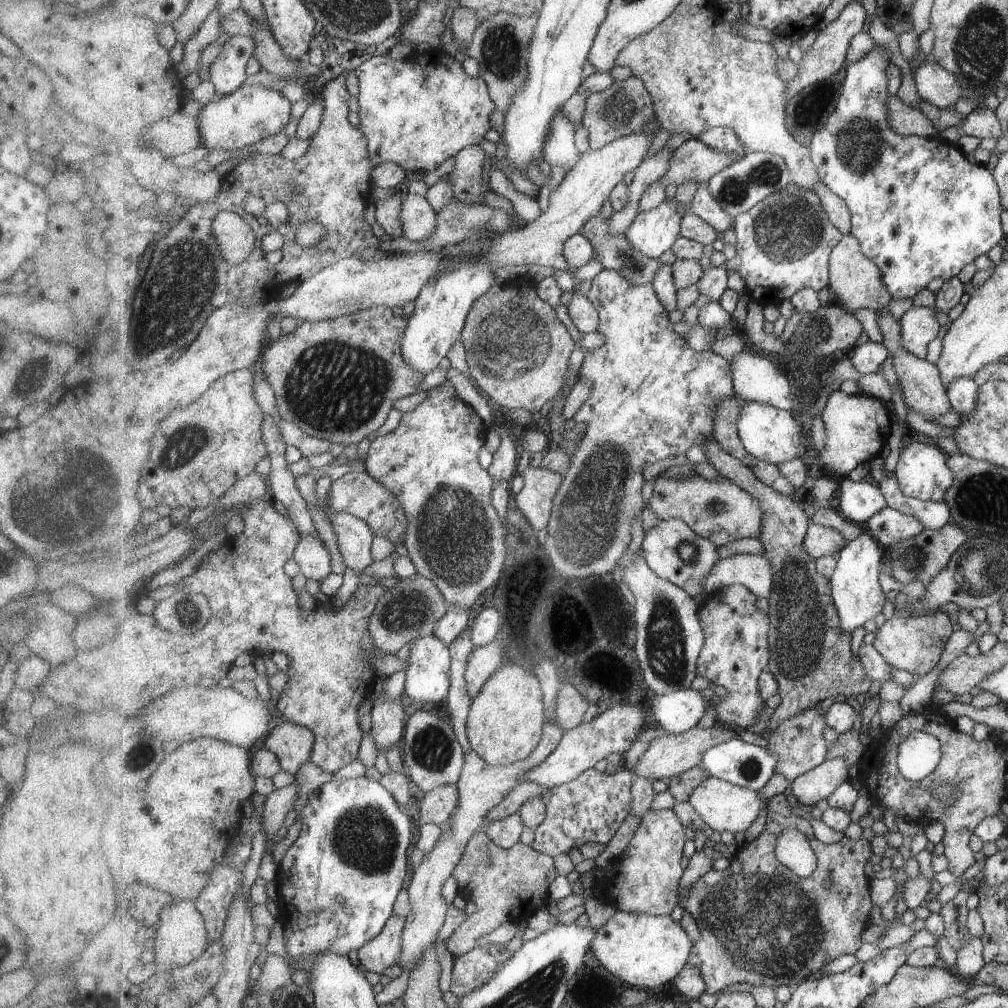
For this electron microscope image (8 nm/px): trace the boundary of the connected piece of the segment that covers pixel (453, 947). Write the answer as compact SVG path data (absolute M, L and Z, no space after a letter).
M487 830L477 832L469 842L454 874L454 878L458 882L458 893L466 902L472 901L475 903L477 910L471 916L466 917L466 920L447 938L446 947L448 951L454 958L467 954L467 952L471 952L471 950L478 947L479 940L483 936L491 934L503 924L514 923L519 925L521 921L527 922L539 910L551 907L549 886L553 884L553 880L557 876L560 875L556 868L556 861L550 855L536 852L531 845L527 846L527 844L521 844L521 842L515 844L515 847L511 849L503 849L489 837Z

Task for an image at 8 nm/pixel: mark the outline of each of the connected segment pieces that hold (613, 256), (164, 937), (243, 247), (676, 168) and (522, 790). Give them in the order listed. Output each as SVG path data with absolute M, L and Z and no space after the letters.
M602 214L591 218L582 229L584 235L596 249L596 259L604 269L622 273L637 285L650 284L662 268L658 259L638 252L625 235L614 236L610 232L610 220Z
M179 900L174 901L170 906L165 906L161 914L161 926L157 930L155 950L157 950L157 962L167 964L169 960L181 960L183 967L198 960L210 946L205 918L199 912L195 901Z
M222 211L215 218L213 230L225 260L233 266L246 262L255 250L257 238L239 214Z
M693 138L673 152L669 171L662 177L660 184L663 187L671 184L679 186L690 181L708 184L713 176L738 160L734 153L711 149L701 140Z
M524 781L520 783L507 797L502 804L496 805L487 816L487 824L494 821L507 819L521 811L521 808L530 799L539 799L543 795L543 786Z

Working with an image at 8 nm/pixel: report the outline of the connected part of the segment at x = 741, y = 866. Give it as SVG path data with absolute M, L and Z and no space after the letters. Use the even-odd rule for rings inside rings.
M777 800L769 802L769 812L771 814L765 831L747 848L738 850L729 868L724 872L711 870L689 893L680 892L678 897L679 906L696 919L702 933L701 939L694 944L688 964L699 968L706 983L706 992L710 994L721 994L727 986L735 983L749 983L753 987L767 986L775 990L786 985L794 989L804 981L819 976L819 972L831 962L844 955L855 955L864 944L861 942L861 934L870 924L874 905L870 892L871 881L865 874L865 866L871 854L874 854L871 842L864 838L849 840L843 837L837 844L823 844L813 836L811 824L805 818L789 812L777 812ZM785 828L801 830L816 851L819 865L817 871L808 877L809 880L795 876L789 878L789 874L793 873L789 872L790 869L781 864L776 856L776 845ZM753 874L783 878L749 878ZM827 879L831 884L830 888L823 886L823 880Z

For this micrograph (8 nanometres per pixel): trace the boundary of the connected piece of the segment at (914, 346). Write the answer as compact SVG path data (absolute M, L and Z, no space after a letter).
M913 306L900 320L902 348L917 356L927 358L929 342L939 336L941 324L934 309Z

